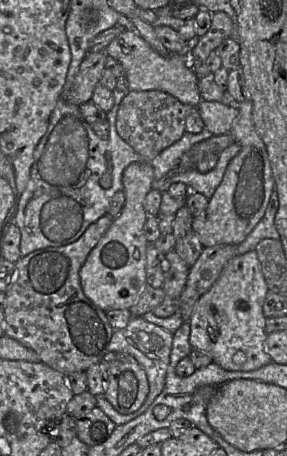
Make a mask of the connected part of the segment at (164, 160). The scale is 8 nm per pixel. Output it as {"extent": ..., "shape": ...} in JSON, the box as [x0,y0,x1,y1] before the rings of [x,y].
{"extent":[149,128,213,181],"shape":[[[206,128],[198,134],[185,132],[181,139],[164,149],[149,164],[154,170],[154,181],[160,180],[169,171],[178,167],[181,157],[195,144],[213,136]]]}

